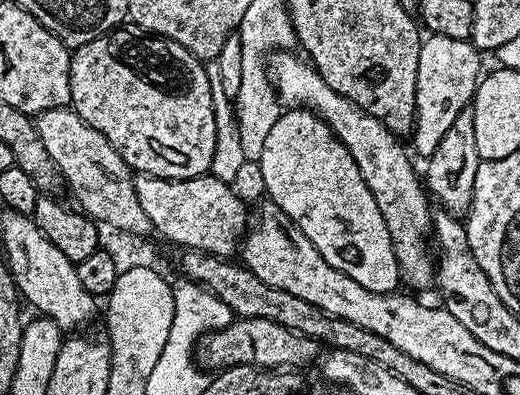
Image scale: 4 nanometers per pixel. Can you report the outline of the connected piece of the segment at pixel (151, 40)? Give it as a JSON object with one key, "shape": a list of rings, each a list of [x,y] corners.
{"shape":[[[138,28],[127,29],[110,30],[108,34],[97,36],[97,40],[89,40],[89,44],[74,47],[69,68],[70,109],[74,110],[77,116],[81,116],[81,120],[85,120],[85,124],[89,124],[89,128],[97,128],[97,132],[101,132],[101,136],[105,136],[105,140],[109,140],[111,147],[121,156],[121,160],[125,160],[125,164],[130,166],[132,171],[158,178],[172,178],[173,180],[199,178],[210,171],[213,152],[217,148],[217,120],[215,119],[215,105],[207,75],[207,66],[173,40],[163,38],[159,34],[149,34]]]}

